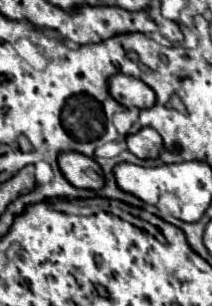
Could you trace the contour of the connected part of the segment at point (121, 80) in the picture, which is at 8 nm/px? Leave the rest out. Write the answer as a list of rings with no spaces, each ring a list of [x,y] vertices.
[[[115,74],[109,82],[109,90],[111,90],[111,96],[125,108],[135,106],[143,110],[143,108],[151,108],[157,100],[155,92],[145,82],[125,74]]]

